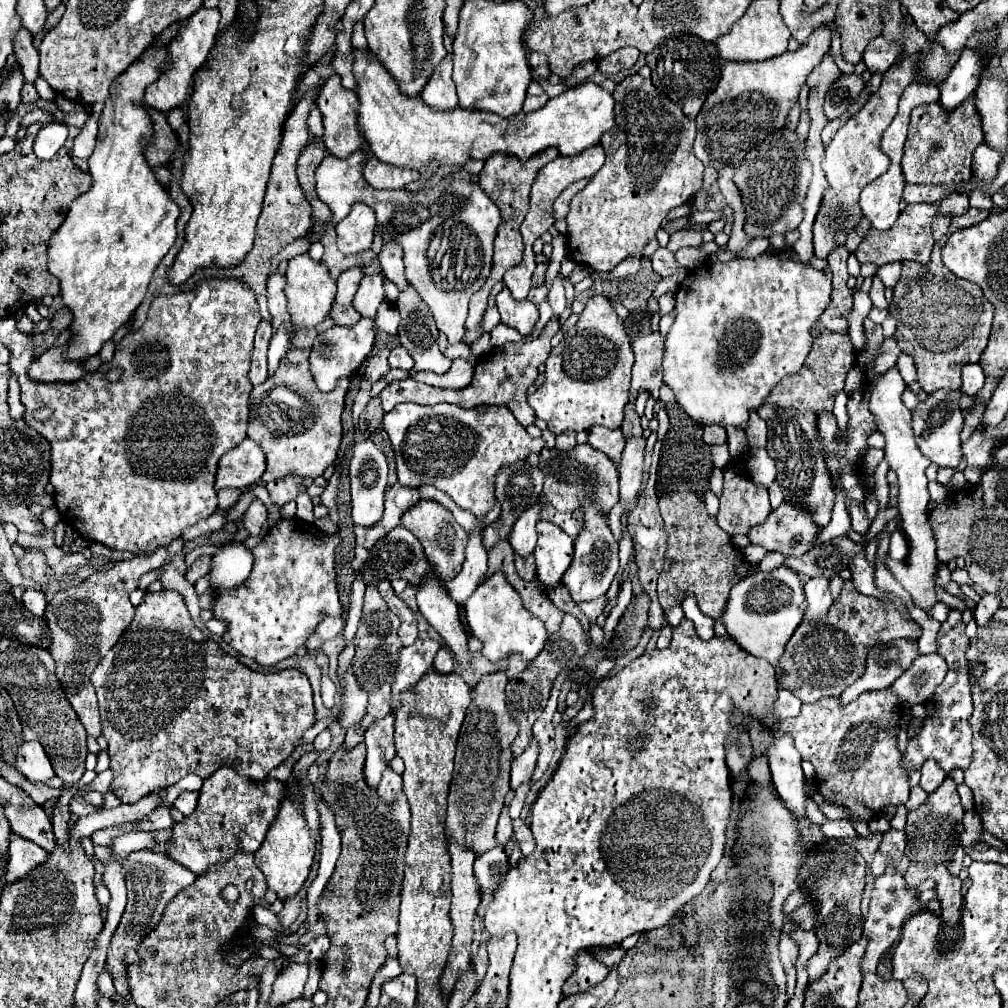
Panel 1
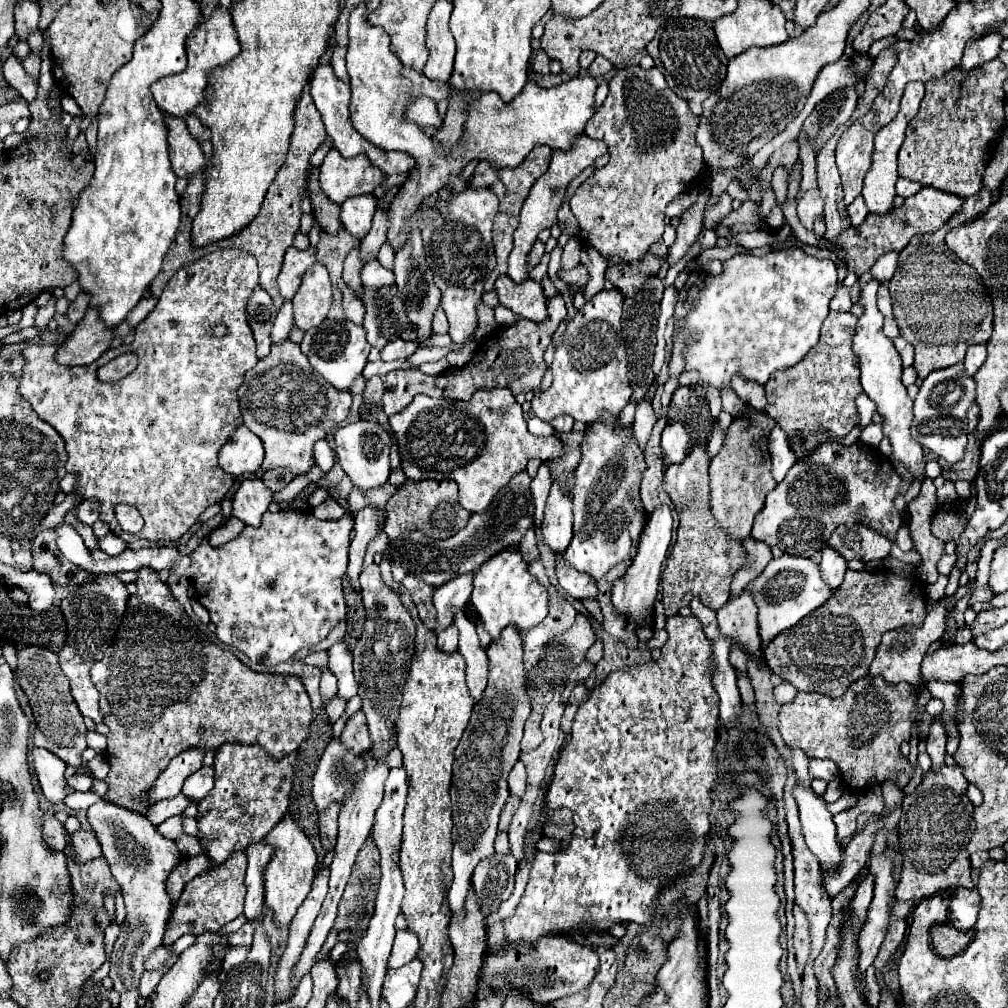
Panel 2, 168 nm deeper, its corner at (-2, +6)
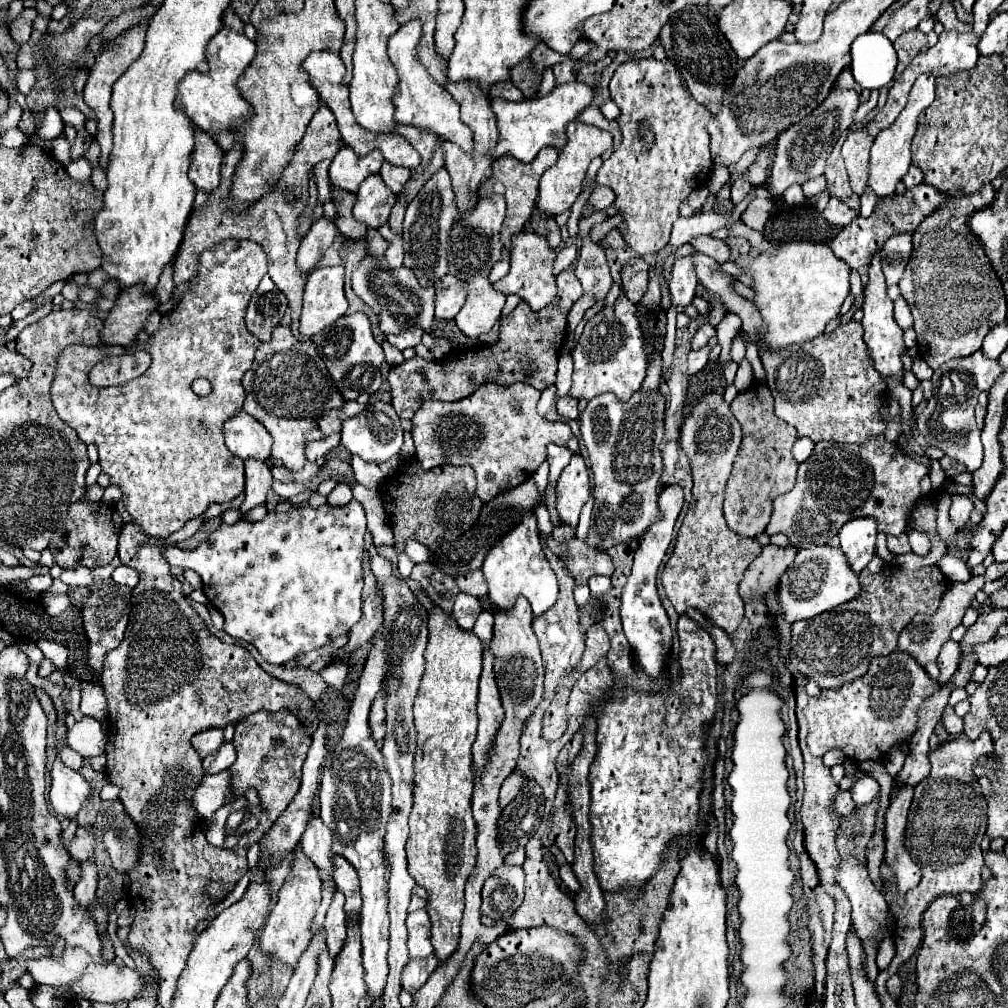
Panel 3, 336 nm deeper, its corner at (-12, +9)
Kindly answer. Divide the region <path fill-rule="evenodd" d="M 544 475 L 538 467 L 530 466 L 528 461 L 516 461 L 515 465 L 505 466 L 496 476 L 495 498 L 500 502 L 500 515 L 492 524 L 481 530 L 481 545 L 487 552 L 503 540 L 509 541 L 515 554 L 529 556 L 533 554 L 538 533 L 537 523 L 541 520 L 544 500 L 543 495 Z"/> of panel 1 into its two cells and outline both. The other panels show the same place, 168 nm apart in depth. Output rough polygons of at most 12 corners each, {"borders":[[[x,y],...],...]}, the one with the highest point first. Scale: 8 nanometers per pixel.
{"borders":[[[528,461],[496,476],[500,515],[481,530],[487,552],[543,500],[544,475]],[[544,500],[525,510],[508,537],[515,554],[534,553]]]}

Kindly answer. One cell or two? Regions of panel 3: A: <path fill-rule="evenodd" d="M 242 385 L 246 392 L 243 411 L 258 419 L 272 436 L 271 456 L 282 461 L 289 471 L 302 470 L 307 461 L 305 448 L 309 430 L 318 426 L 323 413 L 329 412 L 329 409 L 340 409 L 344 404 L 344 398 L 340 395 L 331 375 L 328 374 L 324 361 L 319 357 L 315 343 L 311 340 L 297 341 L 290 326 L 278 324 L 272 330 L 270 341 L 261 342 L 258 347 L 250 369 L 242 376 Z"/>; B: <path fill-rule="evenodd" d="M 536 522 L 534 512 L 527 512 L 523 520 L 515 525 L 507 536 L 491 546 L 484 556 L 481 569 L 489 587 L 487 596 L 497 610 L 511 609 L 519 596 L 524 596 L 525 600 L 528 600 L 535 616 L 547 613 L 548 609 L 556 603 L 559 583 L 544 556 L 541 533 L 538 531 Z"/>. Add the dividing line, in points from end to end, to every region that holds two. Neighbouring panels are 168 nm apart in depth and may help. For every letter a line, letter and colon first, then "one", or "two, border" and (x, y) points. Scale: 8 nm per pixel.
A: one
B: one

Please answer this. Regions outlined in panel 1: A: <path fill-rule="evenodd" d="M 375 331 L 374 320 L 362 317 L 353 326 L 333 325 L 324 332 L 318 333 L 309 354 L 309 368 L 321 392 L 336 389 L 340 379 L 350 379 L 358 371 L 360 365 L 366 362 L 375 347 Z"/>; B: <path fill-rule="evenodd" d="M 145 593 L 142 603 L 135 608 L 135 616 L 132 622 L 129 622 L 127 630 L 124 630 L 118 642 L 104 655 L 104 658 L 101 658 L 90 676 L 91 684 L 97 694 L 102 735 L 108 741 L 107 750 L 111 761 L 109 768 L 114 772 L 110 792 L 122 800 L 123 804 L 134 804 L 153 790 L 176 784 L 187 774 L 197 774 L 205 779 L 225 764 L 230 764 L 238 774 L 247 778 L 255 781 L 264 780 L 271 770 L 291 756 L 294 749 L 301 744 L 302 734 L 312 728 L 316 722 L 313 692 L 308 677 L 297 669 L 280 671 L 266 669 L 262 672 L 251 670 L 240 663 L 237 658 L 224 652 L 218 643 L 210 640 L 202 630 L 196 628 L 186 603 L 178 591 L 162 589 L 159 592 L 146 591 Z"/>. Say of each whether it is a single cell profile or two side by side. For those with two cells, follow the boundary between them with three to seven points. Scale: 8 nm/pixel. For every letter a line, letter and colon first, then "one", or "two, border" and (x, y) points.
A: one
B: one

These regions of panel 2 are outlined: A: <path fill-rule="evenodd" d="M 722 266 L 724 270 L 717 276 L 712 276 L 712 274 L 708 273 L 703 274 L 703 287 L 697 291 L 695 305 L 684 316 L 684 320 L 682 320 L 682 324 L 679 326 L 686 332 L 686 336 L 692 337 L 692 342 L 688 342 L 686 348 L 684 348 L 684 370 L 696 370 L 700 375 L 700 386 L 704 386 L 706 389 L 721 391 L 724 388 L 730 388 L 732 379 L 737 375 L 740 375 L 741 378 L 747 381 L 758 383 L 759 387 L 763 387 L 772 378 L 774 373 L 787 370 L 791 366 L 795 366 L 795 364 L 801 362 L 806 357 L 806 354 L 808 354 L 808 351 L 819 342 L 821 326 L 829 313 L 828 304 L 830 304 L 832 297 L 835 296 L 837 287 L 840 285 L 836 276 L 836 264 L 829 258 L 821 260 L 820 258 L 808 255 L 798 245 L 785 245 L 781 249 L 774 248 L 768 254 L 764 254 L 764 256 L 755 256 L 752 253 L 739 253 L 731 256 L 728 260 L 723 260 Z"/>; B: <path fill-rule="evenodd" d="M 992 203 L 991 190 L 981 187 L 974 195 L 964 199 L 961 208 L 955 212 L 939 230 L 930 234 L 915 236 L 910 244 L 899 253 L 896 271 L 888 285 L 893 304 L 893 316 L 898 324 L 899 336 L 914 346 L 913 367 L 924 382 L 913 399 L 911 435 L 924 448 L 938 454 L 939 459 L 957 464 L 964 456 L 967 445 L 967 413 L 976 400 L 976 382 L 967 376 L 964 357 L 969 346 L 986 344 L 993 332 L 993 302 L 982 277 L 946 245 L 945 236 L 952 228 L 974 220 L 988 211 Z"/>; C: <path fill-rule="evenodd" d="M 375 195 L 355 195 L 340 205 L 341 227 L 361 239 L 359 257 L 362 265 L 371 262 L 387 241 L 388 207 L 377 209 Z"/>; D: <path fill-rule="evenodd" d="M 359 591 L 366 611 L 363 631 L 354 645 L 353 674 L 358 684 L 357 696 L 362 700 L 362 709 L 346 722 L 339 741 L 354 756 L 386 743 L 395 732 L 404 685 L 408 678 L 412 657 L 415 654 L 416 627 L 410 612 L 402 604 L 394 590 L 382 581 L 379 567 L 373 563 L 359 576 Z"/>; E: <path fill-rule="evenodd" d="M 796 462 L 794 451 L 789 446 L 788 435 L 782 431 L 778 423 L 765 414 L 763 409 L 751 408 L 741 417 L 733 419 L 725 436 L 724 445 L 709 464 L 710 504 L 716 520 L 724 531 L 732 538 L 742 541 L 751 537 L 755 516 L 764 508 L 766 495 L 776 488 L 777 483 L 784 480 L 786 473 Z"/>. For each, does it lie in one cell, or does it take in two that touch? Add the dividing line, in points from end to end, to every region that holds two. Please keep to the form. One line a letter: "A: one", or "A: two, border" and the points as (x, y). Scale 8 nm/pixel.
A: one
B: two, border (962, 362), (960, 361), (941, 369), (934, 369), (924, 380)
C: two, border (377, 209), (373, 213), (368, 231), (361, 239)
D: two, border (361, 709), (369, 738), (374, 745)
E: two, border (774, 422), (768, 436), (768, 451), (771, 463), (770, 472), (776, 483)

